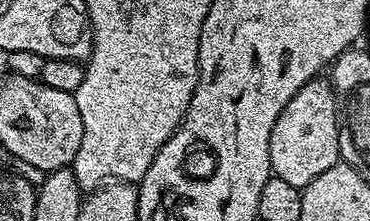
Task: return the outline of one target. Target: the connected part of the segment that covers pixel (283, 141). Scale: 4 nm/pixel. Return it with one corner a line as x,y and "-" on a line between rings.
325,77
313,78
280,112
272,124
272,140
268,144
273,177
299,188
307,186
320,172
328,172
340,160
338,153
338,100
333,85

